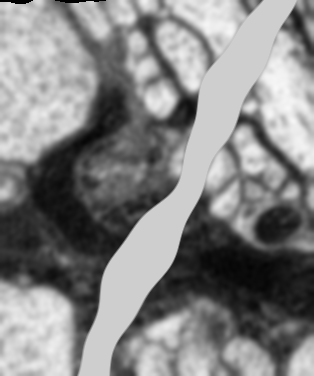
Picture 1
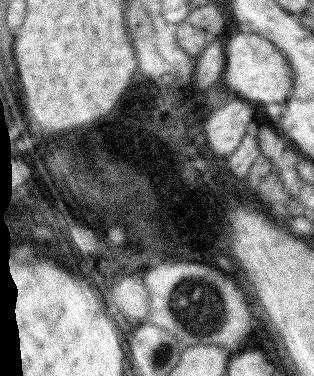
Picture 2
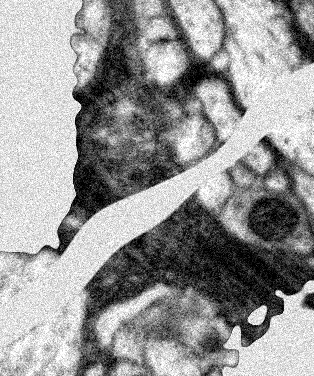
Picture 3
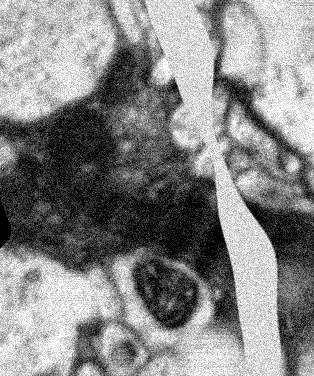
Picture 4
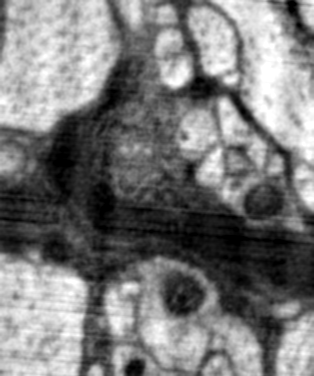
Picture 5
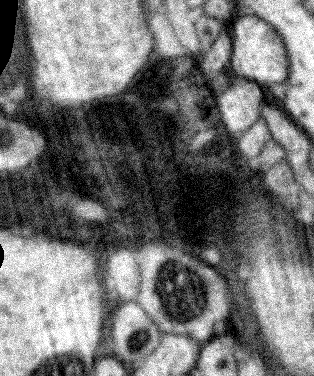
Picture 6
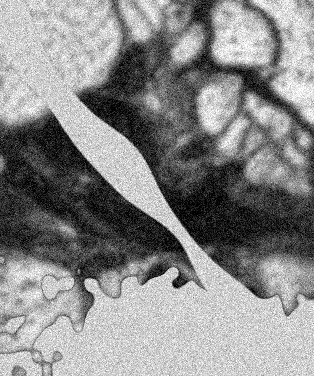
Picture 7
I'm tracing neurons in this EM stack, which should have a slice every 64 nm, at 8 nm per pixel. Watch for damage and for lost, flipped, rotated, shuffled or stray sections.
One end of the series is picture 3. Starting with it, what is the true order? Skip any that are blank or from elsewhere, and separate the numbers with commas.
3, 1, 5, 4, 7, 6, 2

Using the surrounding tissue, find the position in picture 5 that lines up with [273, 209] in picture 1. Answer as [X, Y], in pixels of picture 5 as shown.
[258, 186]

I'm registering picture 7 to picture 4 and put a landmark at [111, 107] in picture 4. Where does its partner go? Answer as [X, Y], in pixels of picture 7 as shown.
[127, 96]

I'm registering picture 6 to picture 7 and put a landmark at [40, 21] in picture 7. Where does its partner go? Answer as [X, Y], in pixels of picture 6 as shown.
[46, 27]

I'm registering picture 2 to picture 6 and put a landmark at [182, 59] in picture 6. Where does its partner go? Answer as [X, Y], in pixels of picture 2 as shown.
[164, 79]

